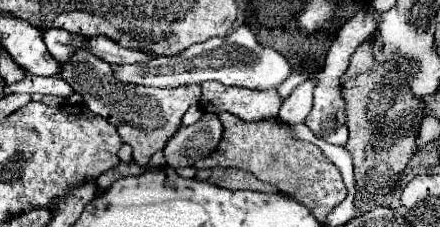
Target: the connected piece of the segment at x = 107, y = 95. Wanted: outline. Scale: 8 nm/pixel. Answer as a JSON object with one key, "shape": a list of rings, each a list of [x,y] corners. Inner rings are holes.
{"shape":[[[76,53],[70,65],[62,65],[62,79],[82,95],[84,105],[92,113],[110,119],[110,123],[118,129],[122,141],[132,145],[132,157],[142,167],[148,165],[150,157],[156,151],[164,149],[166,141],[180,129],[182,113],[186,113],[190,105],[198,105],[200,99],[200,87],[197,84],[162,89],[118,83],[110,65],[106,61],[96,61],[96,57],[90,57],[90,53]]]}

